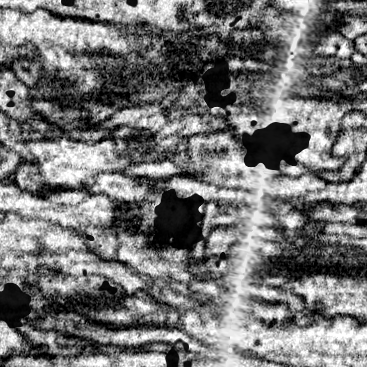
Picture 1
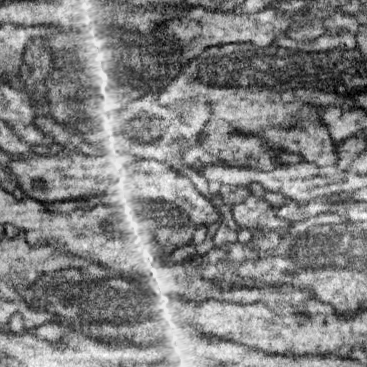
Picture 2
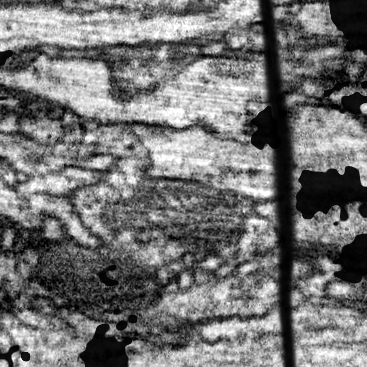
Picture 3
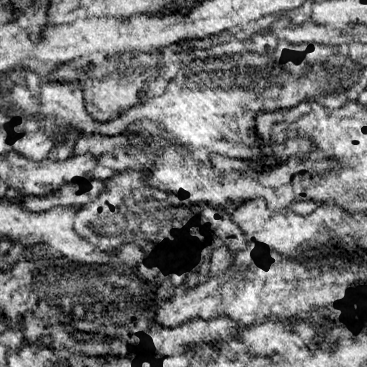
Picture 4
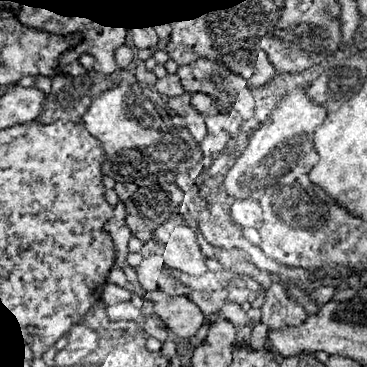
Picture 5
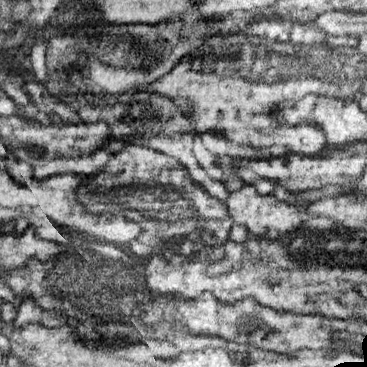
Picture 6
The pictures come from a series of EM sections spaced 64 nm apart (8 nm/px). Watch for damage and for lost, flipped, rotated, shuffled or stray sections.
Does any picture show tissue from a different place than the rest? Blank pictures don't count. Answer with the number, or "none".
5

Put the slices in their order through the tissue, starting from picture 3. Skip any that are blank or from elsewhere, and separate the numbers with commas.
3, 4, 6, 2, 1

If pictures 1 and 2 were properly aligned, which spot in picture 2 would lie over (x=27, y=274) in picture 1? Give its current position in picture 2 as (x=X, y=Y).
(x=48, y=288)

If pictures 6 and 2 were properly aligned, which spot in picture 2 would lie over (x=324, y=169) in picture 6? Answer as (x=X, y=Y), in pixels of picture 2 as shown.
(x=325, y=174)

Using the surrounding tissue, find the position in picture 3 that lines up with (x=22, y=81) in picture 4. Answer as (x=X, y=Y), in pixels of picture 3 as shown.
(x=44, y=65)

